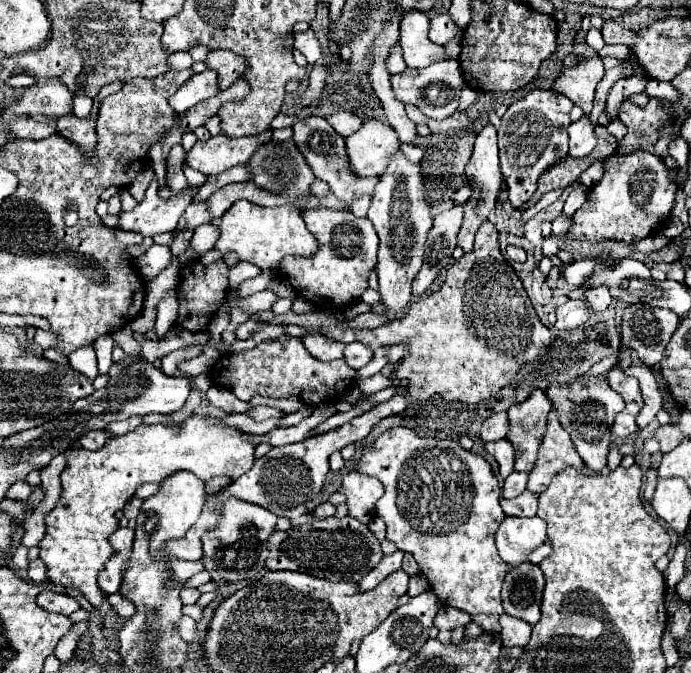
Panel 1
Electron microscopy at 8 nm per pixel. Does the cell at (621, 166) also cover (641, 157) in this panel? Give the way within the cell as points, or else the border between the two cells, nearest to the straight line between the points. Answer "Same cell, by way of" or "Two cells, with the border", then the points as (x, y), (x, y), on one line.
Same cell, by way of (641, 164)

